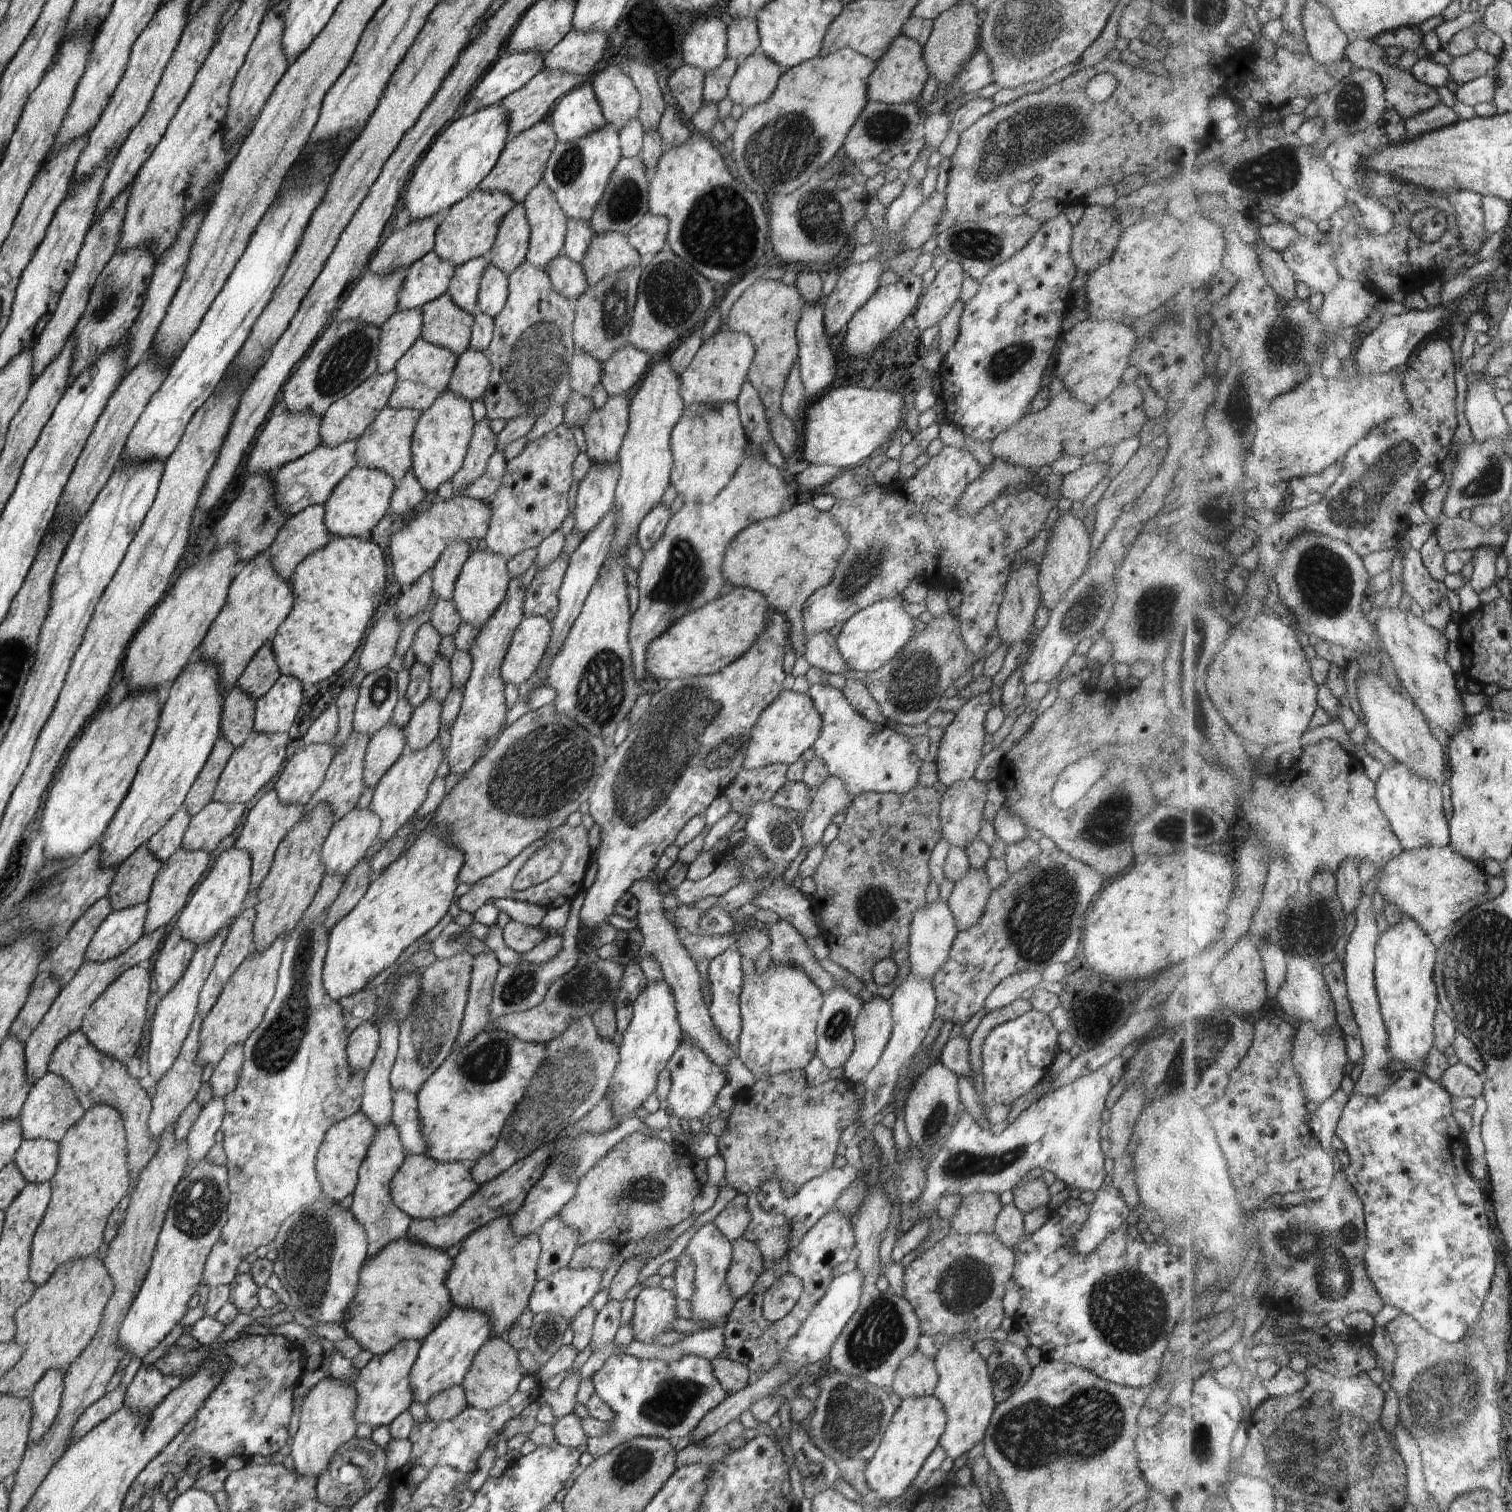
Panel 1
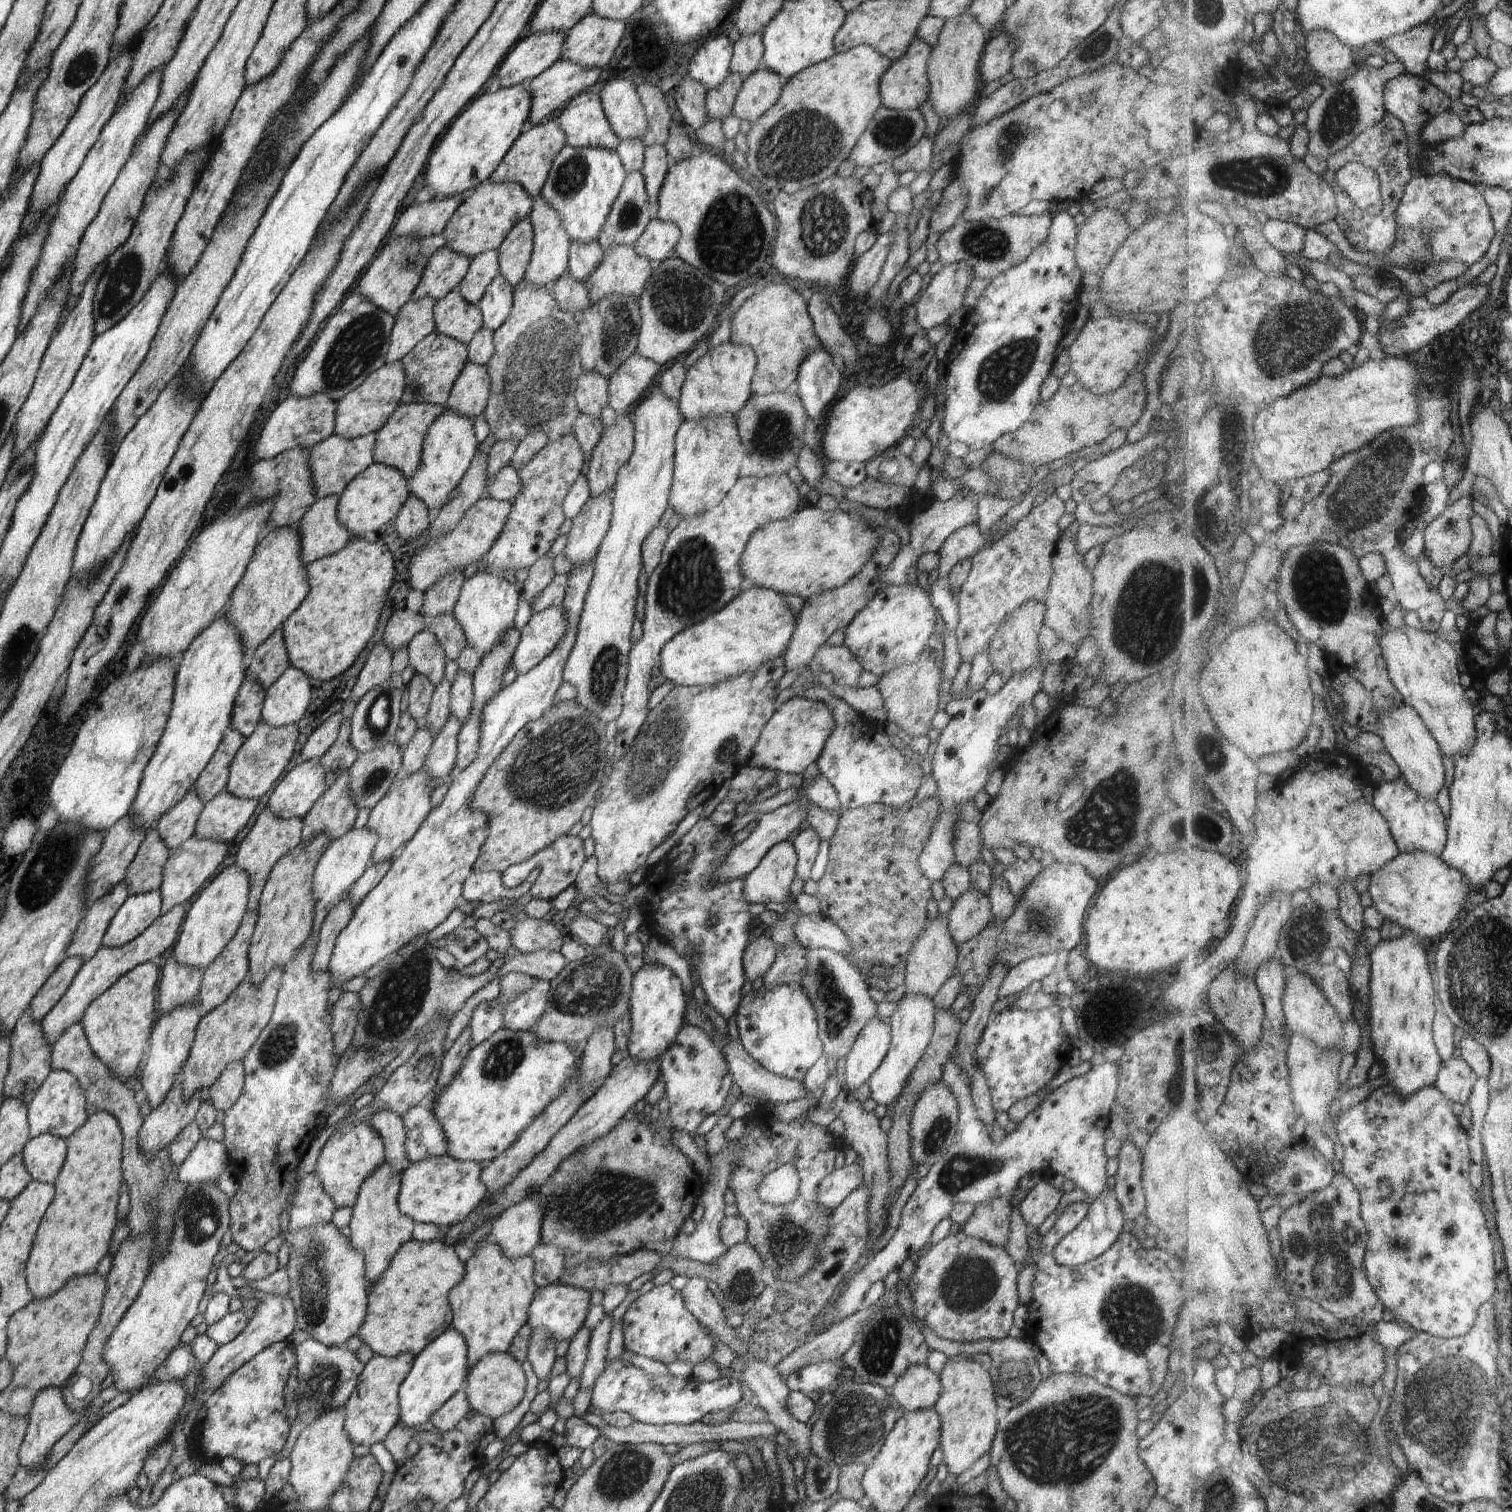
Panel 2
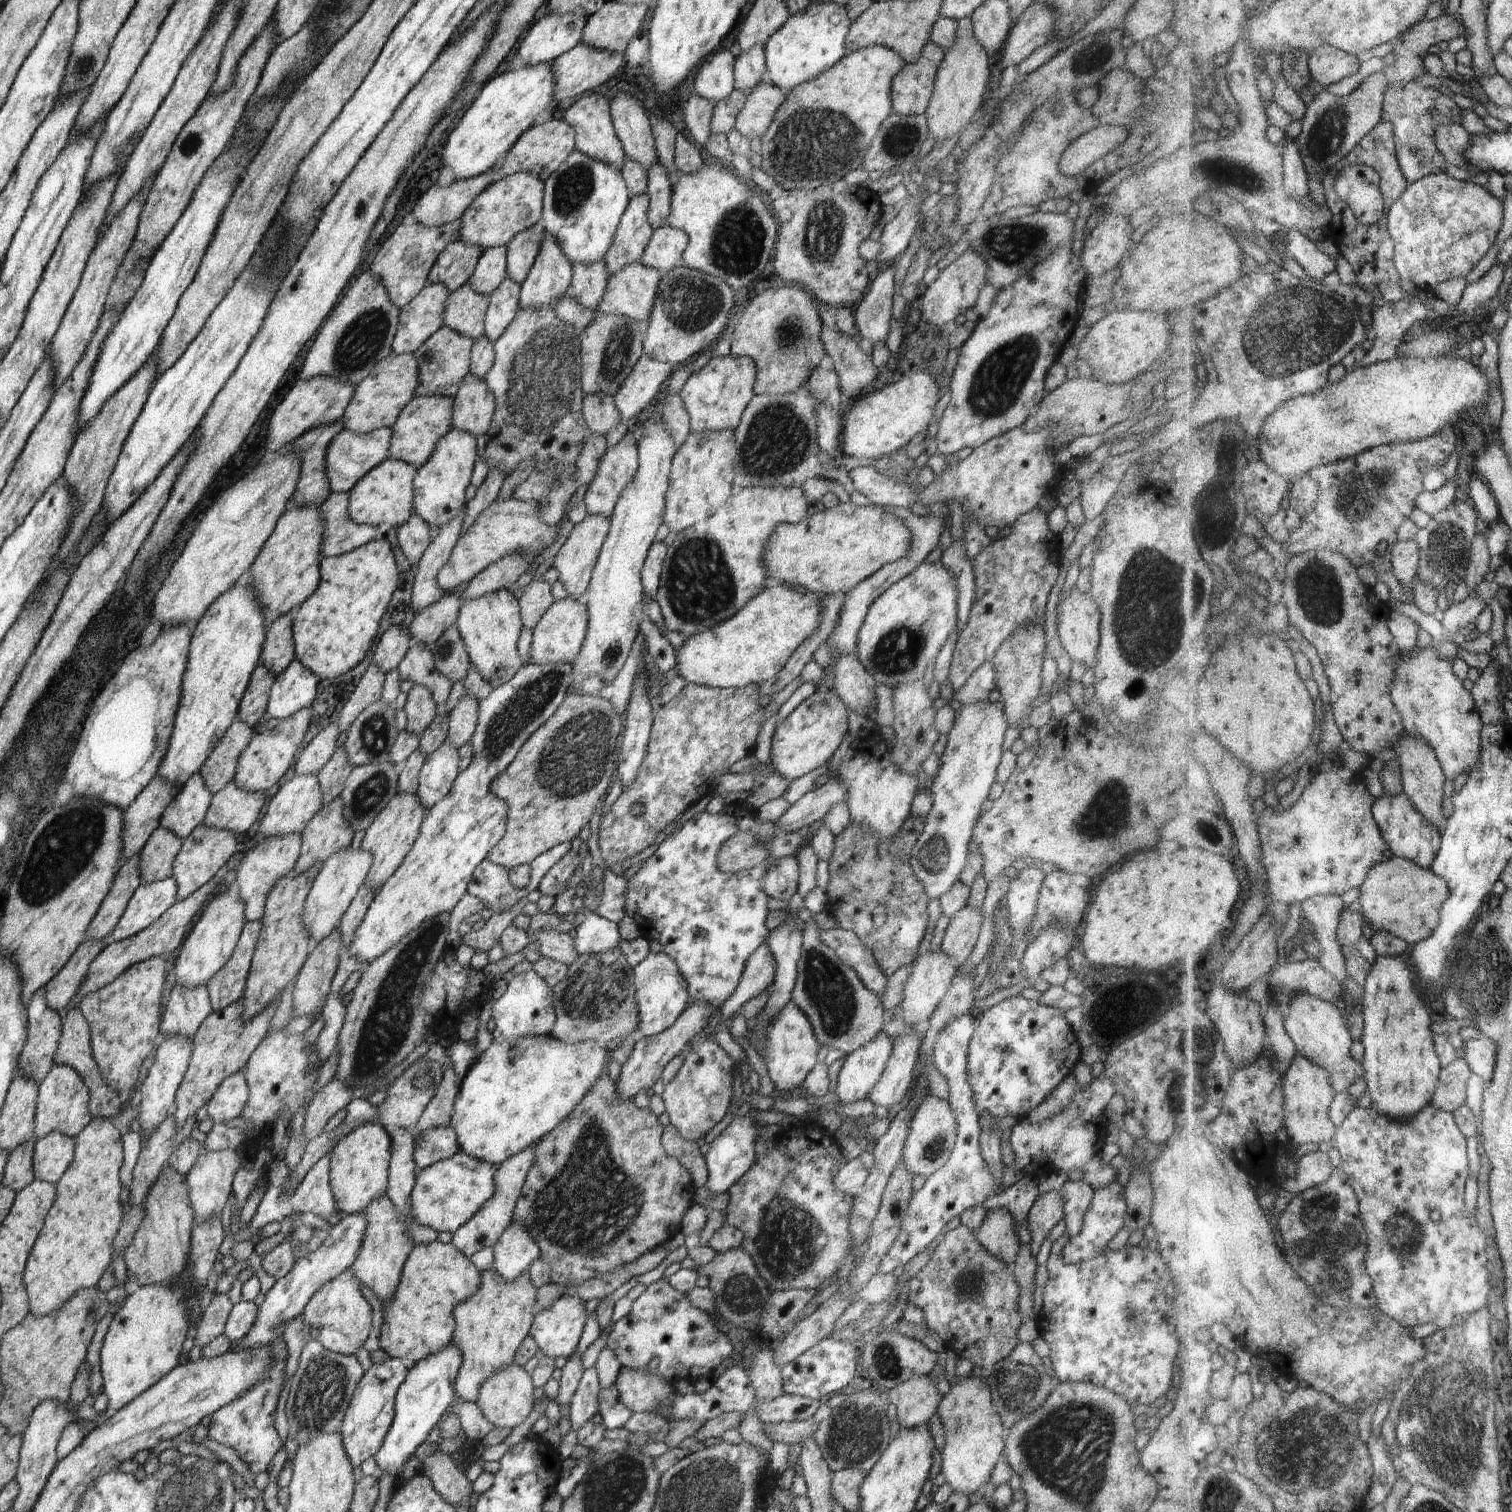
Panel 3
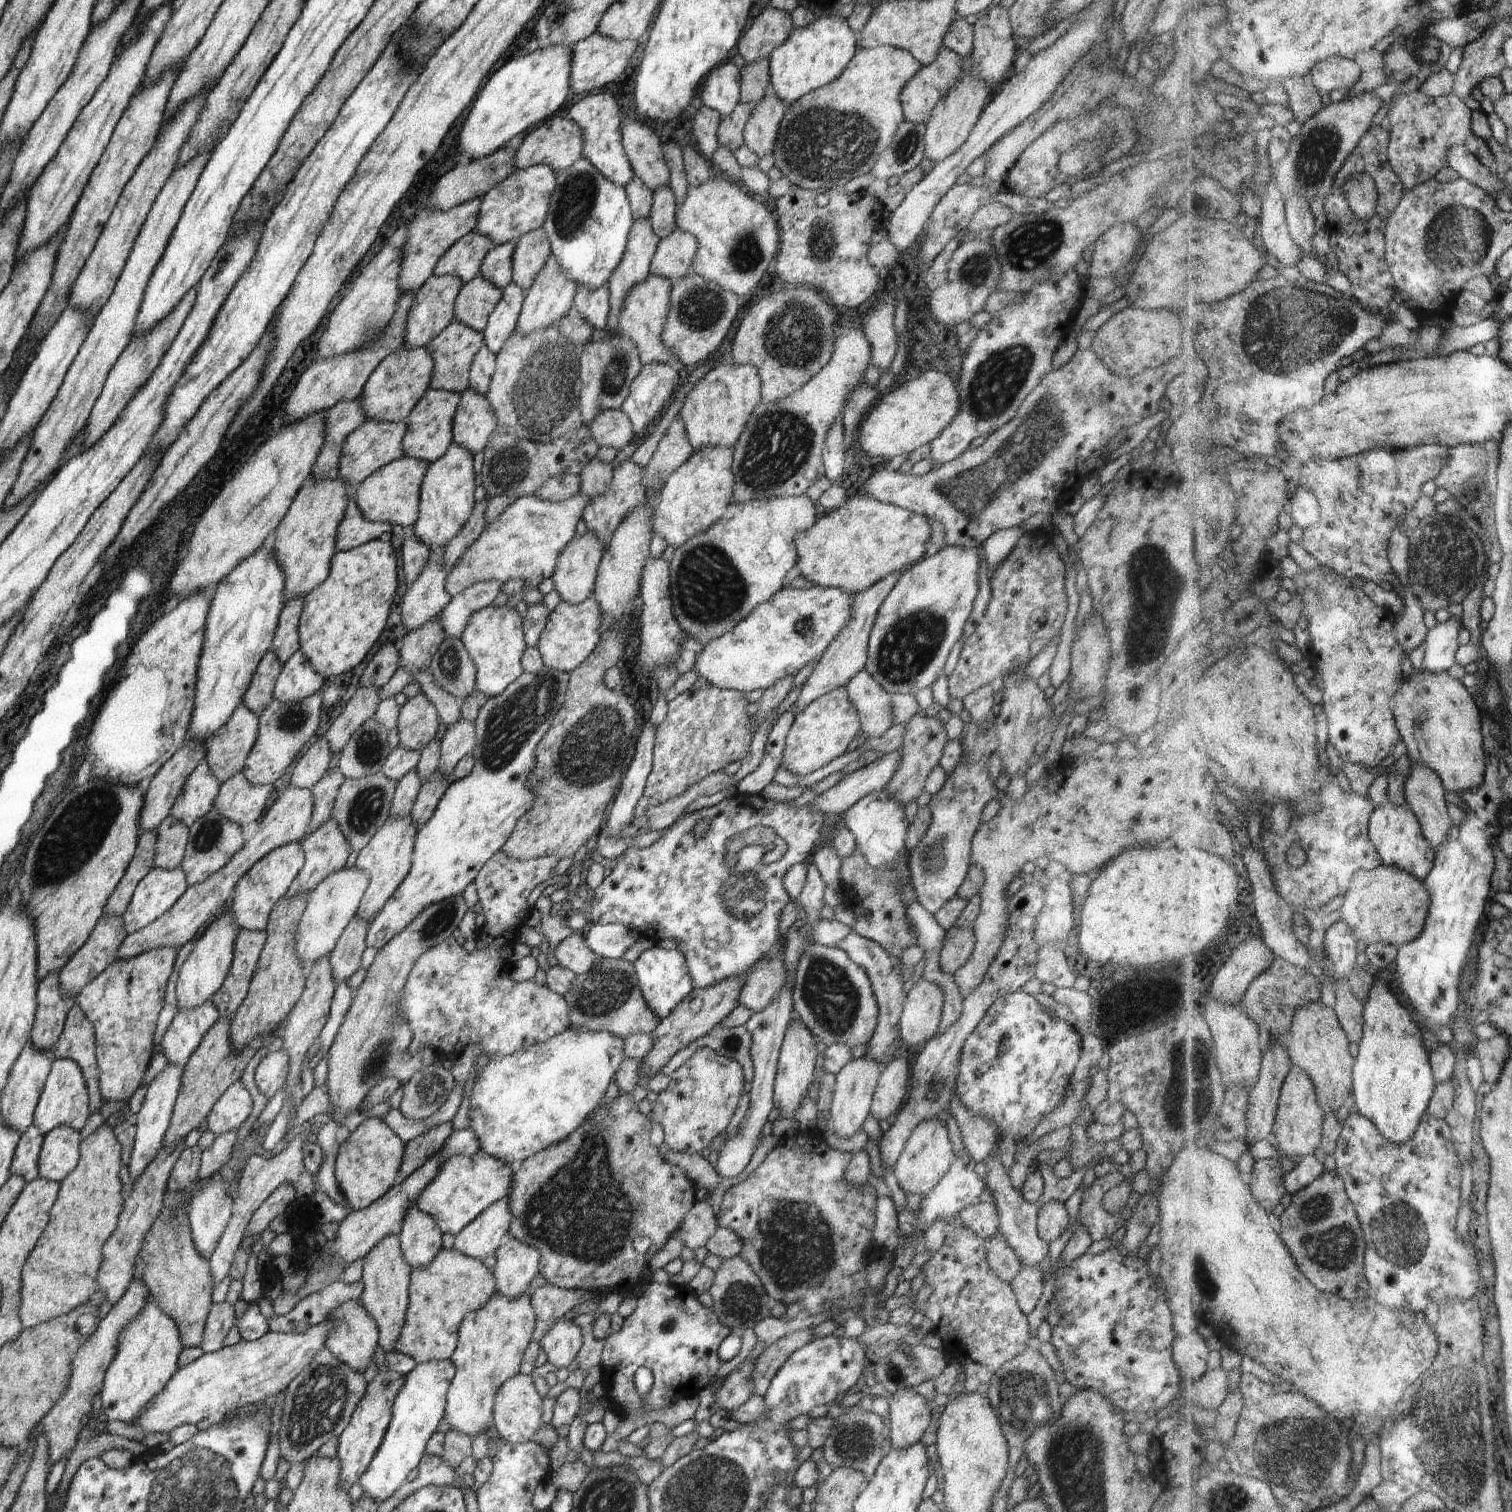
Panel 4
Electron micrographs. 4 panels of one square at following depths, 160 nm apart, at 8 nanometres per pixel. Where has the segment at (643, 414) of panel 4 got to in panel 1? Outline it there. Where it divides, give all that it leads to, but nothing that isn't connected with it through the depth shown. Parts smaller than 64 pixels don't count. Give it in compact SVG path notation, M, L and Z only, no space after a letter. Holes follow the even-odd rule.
M624 346L622 350L612 354L610 360L602 362L602 388L610 398L628 395L630 389L642 380L653 360L648 354L637 350L634 346Z

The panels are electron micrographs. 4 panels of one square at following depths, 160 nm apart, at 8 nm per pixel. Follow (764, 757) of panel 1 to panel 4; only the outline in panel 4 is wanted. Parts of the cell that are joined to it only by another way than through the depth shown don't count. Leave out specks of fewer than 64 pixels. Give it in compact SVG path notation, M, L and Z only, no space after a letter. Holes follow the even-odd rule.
M845 687L831 690L795 714L787 734L781 766L798 776L813 773L843 755L860 729L858 713L850 702Z

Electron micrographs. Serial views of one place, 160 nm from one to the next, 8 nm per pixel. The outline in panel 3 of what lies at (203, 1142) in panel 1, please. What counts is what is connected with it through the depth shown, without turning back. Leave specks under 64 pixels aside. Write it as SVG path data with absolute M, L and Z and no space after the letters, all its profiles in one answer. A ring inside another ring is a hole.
M235 1150L203 1151L198 1155L190 1172L185 1176L189 1186L189 1197L197 1221L203 1221L212 1215L220 1216L228 1197L232 1194L232 1183L237 1170L243 1164Z

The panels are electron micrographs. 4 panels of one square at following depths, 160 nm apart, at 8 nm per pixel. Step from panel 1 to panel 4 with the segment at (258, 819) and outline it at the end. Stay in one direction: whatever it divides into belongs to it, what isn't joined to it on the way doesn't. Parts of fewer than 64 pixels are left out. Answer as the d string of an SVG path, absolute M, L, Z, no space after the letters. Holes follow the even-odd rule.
M299 841L275 848L258 862L255 862L237 882L232 898L230 898L229 909L234 915L238 929L264 931L274 903L285 896L304 863L305 854Z

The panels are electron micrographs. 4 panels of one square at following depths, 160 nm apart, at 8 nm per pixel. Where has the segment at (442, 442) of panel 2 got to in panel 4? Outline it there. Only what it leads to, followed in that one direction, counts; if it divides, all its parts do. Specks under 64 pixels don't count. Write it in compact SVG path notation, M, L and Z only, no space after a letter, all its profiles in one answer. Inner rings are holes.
M452 443L442 458L431 462L426 469L419 492L418 518L413 524L414 534L430 549L445 544L454 538L471 517L474 505L474 490L477 487L473 456L463 446Z

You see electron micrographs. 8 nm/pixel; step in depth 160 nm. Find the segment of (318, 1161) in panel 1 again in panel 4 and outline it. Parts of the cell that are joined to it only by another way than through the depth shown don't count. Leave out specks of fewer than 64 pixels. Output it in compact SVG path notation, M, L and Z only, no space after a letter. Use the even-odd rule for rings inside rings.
M380 1118L365 1119L339 1146L335 1158L337 1187L354 1211L362 1210L382 1198L398 1181L405 1143Z

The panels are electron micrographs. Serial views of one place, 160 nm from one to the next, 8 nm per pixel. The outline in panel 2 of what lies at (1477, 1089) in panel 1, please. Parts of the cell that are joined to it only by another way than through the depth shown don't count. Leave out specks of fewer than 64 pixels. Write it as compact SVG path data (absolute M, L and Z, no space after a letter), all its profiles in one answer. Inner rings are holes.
M1461 1056L1444 1064L1436 1085L1452 1100L1466 1106L1471 1099L1475 1086L1478 1084L1479 1077L1479 1074Z

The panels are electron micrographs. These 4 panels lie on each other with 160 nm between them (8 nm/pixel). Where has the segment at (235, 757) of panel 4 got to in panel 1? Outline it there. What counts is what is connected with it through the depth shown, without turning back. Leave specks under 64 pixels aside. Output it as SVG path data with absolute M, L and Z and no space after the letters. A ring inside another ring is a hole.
M218 736L215 740L205 765L184 799L183 806L191 818L213 800L216 783L234 749L234 745L231 745L222 736Z

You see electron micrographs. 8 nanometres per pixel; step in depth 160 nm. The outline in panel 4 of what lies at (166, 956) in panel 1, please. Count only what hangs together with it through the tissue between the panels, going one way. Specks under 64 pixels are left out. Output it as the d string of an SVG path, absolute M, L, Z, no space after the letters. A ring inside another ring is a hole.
M211 1000L196 1008L178 1010L159 1046L167 1062L184 1066L207 1030L220 1018L221 1014Z

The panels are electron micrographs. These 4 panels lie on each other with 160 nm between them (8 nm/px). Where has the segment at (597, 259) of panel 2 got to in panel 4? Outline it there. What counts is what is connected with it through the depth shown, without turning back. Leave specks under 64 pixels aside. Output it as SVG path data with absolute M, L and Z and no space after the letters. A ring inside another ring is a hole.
M577 284L573 304L577 313L593 328L604 330L607 328L607 316L610 312L609 300L608 285L589 289L587 286Z

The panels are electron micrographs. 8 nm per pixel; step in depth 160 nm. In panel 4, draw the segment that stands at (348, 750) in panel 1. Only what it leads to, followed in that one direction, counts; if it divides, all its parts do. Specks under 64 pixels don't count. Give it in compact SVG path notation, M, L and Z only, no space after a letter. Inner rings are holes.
M330 817L322 823L315 831L304 835L301 838L301 847L305 854L304 866L292 881L288 888L286 897L293 897L295 894L310 892L314 887L323 881L332 871L340 870L345 867L348 860L348 855L351 851L351 844L342 834L337 822Z

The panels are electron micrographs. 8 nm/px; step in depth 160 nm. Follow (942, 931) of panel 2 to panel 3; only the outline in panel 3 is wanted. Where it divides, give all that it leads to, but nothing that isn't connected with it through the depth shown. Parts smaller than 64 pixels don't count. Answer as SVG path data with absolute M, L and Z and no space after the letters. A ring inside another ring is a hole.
M941 948L934 951L929 950L917 956L915 960L912 972L904 984L900 1015L910 1026L925 1026L949 989L957 968L953 965L952 959Z

